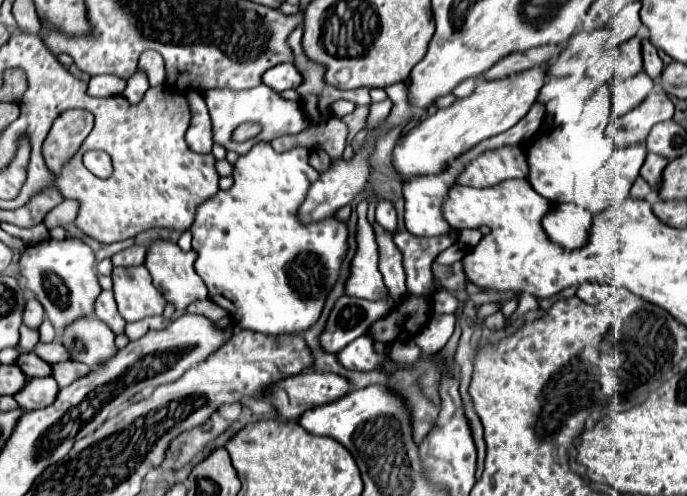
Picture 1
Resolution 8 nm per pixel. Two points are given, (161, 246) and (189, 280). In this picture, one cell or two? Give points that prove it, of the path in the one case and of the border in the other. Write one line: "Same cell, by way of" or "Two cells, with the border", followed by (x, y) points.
Same cell, by way of (179, 267), (186, 280)

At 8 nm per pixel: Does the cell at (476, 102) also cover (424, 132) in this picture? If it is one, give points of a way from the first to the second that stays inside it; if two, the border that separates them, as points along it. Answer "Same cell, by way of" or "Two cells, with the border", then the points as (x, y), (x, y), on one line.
Same cell, by way of (461, 118)

